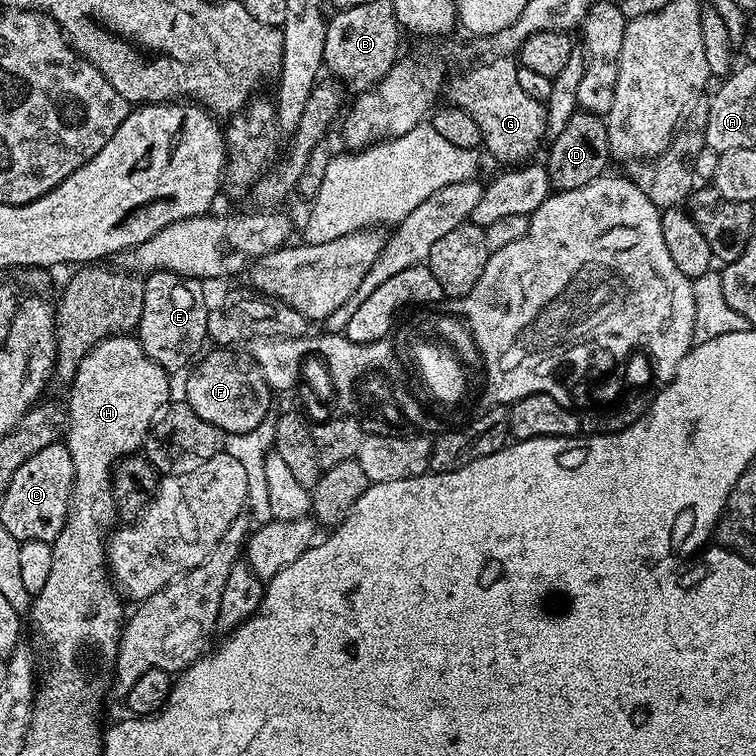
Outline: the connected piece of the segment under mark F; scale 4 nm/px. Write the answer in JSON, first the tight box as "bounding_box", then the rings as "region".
{"bounding_box":[183,351,274,434],"region":[[[212,351],[216,352],[210,353],[208,357],[205,355],[187,373],[189,376],[184,384],[183,399],[196,411],[198,418],[206,418],[206,422],[218,426],[225,434],[246,434],[254,431],[267,418],[268,407],[274,399],[272,389],[255,367],[247,368],[246,365],[223,356],[220,353],[223,351]]]}

